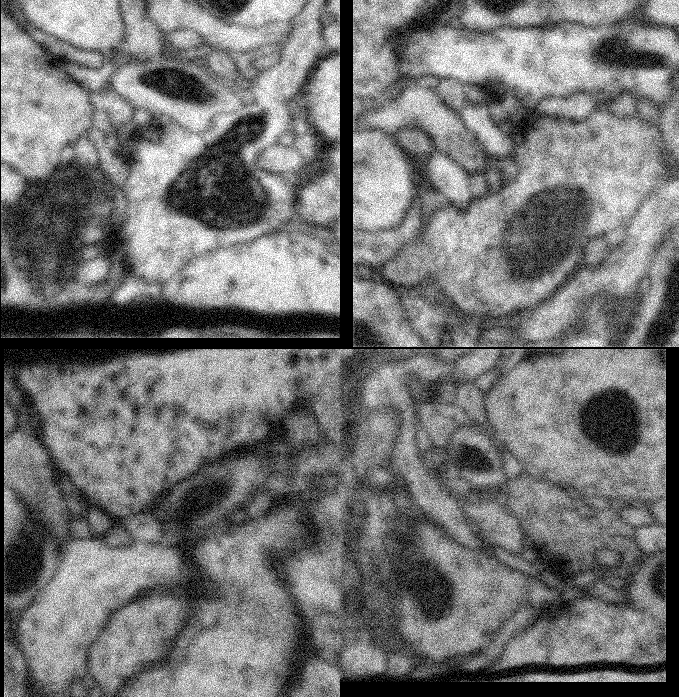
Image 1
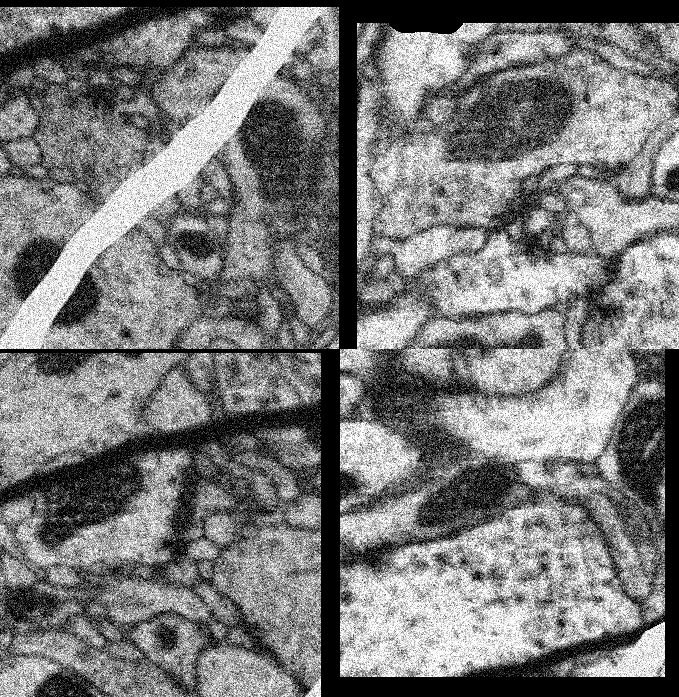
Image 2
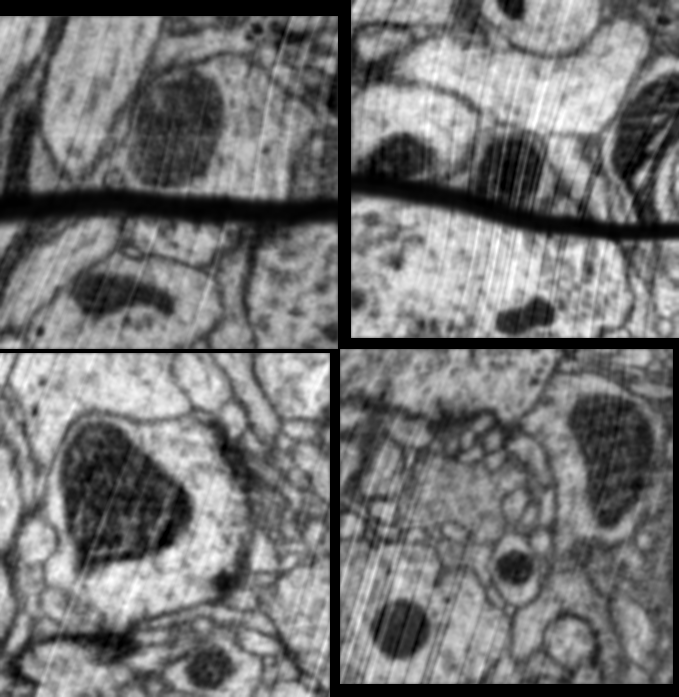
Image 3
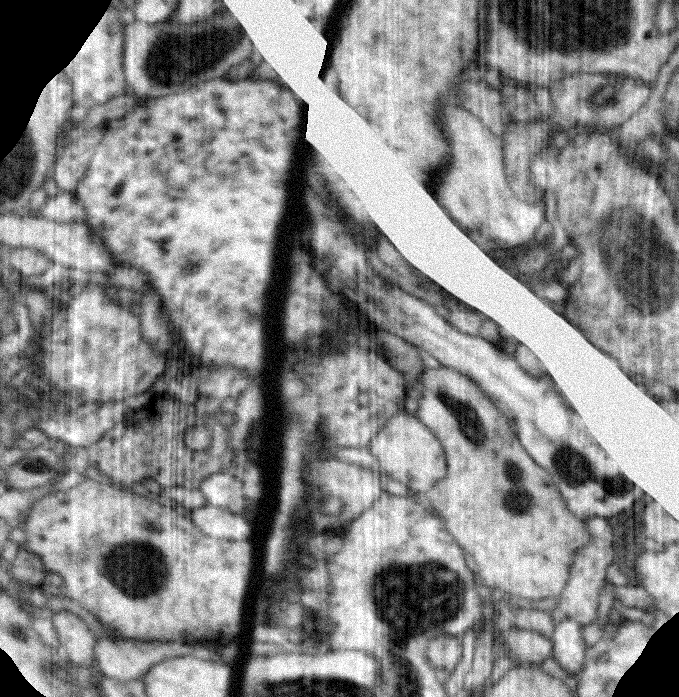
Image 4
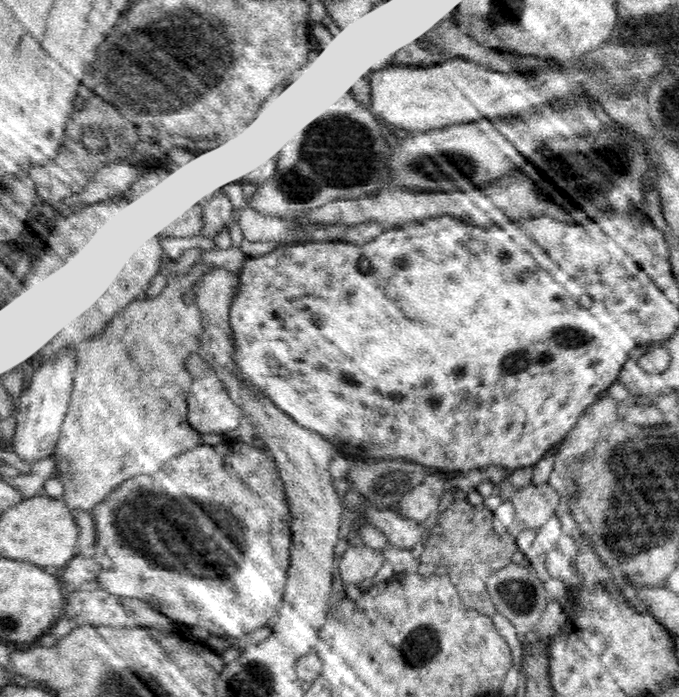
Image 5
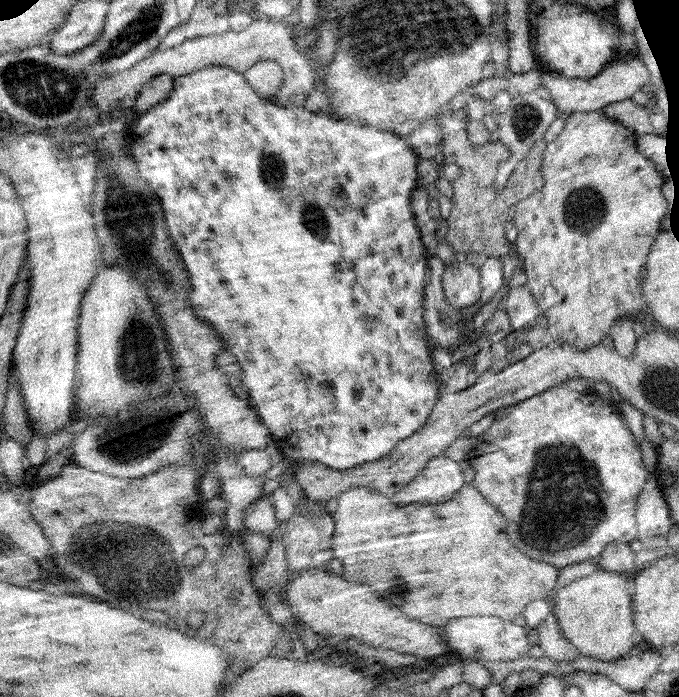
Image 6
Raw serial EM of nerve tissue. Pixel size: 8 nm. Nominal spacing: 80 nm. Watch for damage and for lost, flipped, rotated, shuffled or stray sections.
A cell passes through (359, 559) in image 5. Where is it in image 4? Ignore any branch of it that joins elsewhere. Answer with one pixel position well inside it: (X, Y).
(212, 521)

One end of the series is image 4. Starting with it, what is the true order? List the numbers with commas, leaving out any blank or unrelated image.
4, 1, 2, 3, 6, 5

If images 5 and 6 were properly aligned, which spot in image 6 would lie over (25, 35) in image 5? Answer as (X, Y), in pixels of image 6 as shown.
(125, 668)

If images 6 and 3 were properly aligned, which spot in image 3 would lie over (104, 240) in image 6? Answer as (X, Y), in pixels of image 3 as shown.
(514, 139)

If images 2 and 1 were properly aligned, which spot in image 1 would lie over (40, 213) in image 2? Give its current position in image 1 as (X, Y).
(620, 474)

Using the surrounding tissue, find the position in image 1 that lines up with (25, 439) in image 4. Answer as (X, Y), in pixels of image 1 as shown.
(440, 472)

